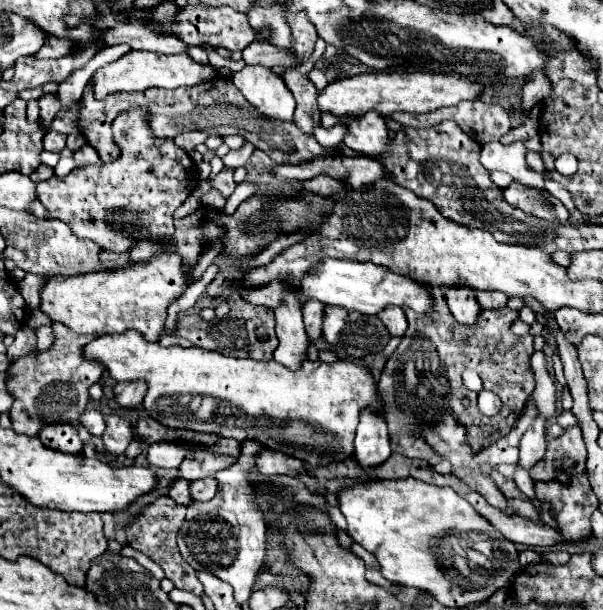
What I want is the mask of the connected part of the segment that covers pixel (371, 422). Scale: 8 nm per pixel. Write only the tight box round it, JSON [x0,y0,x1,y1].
[356,409,390,467]

